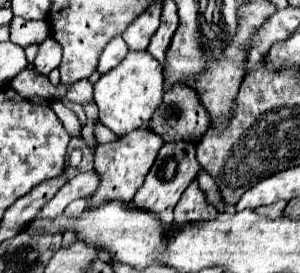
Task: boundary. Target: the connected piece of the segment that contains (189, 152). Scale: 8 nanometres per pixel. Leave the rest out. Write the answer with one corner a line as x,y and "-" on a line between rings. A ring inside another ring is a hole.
192,141
164,143
150,173
146,175
146,181
142,183
142,189
138,189
138,193
134,195
134,205
154,209
158,213
158,217
162,219
162,223
166,223
166,225
172,223
172,209
176,207
182,191
200,173
200,169
202,167
198,167
198,161
196,161
196,145

